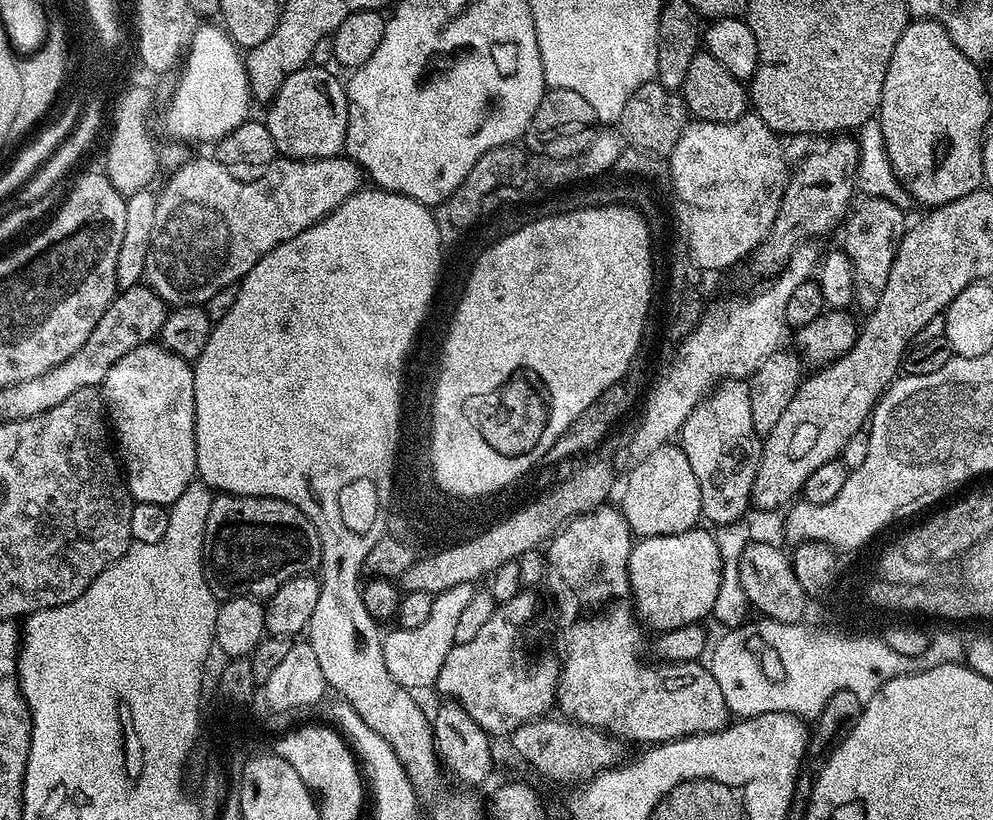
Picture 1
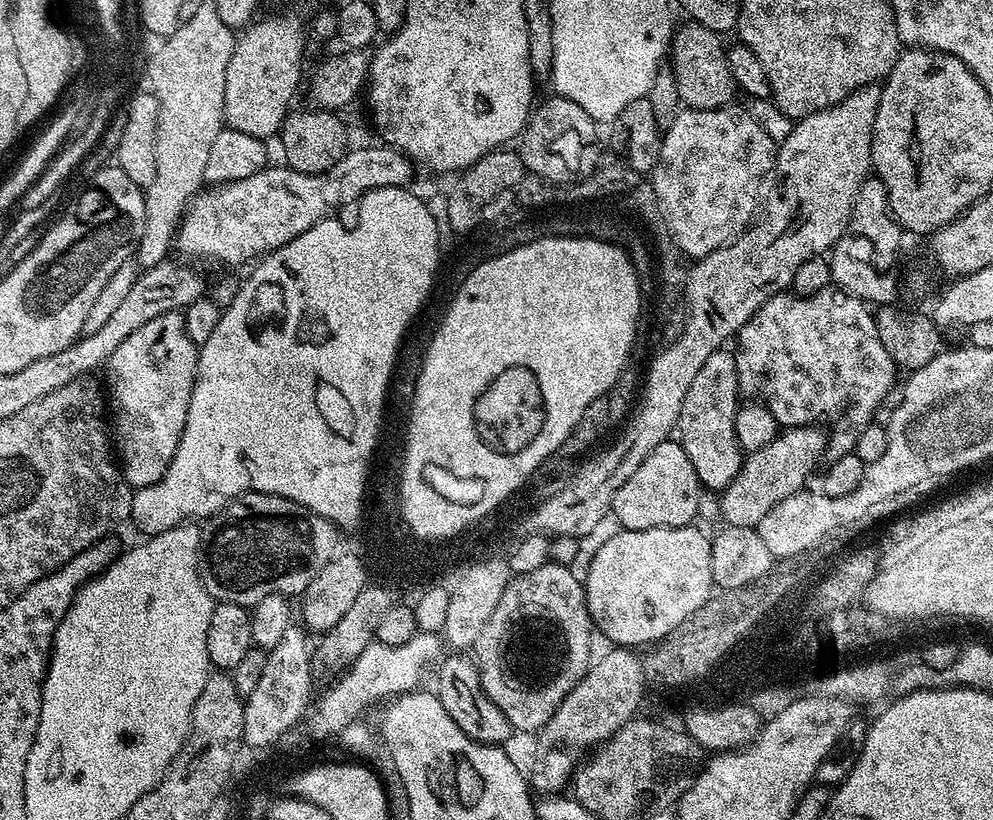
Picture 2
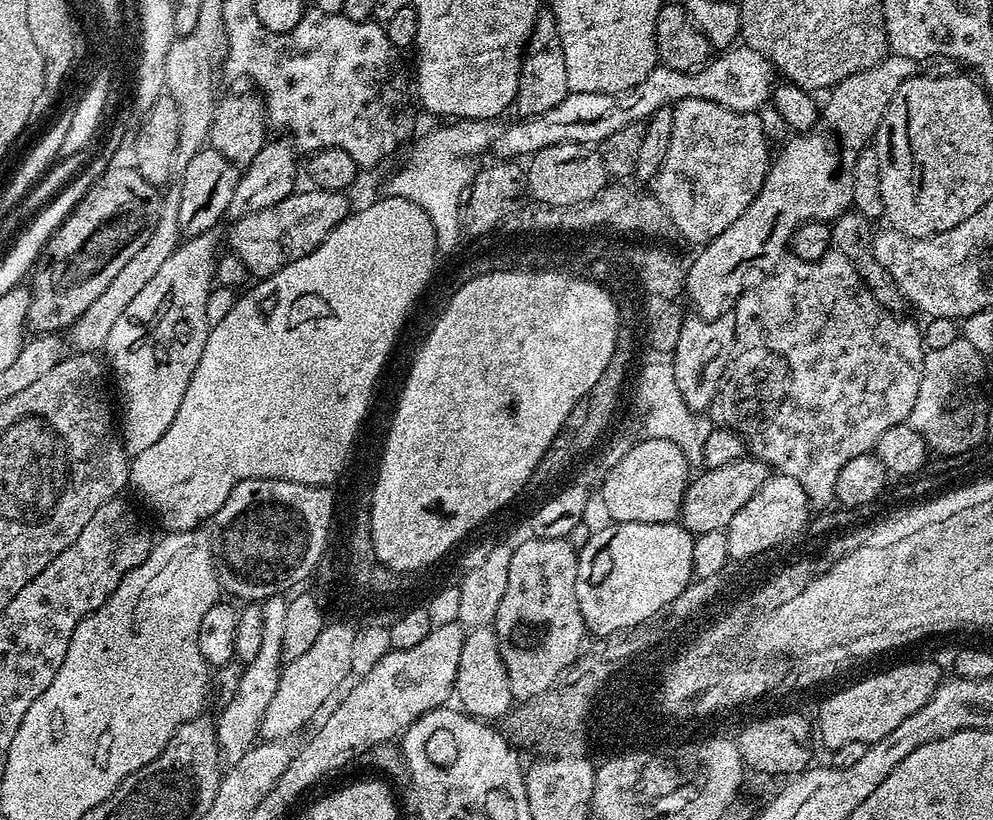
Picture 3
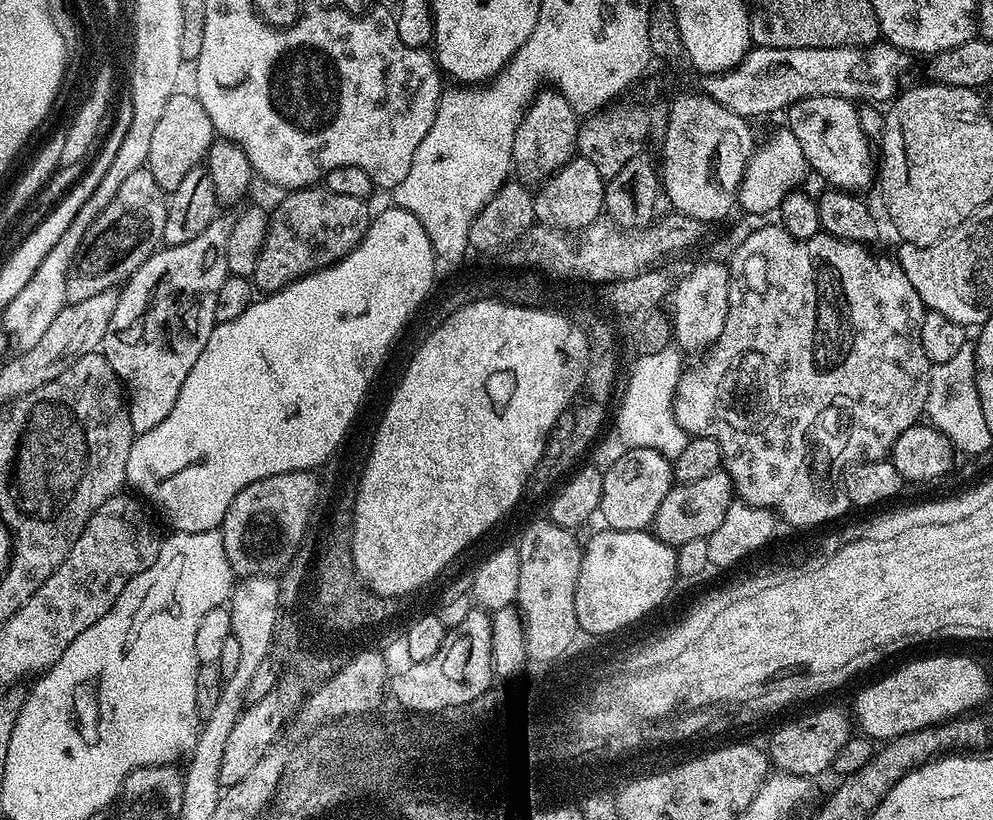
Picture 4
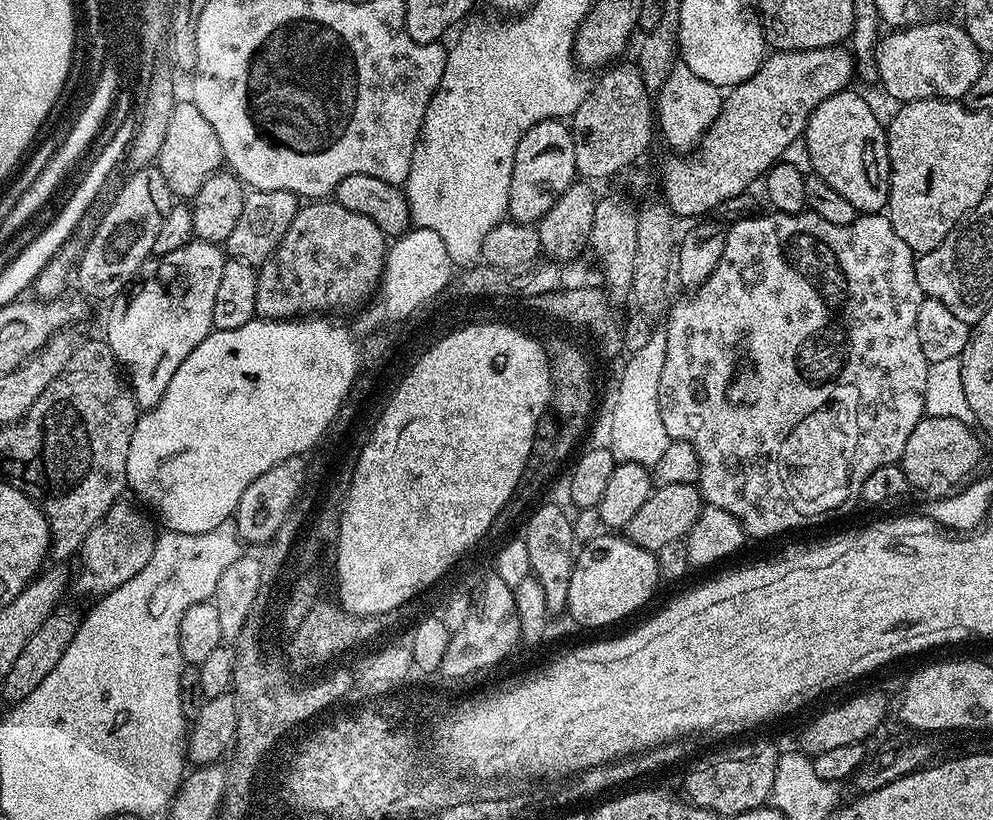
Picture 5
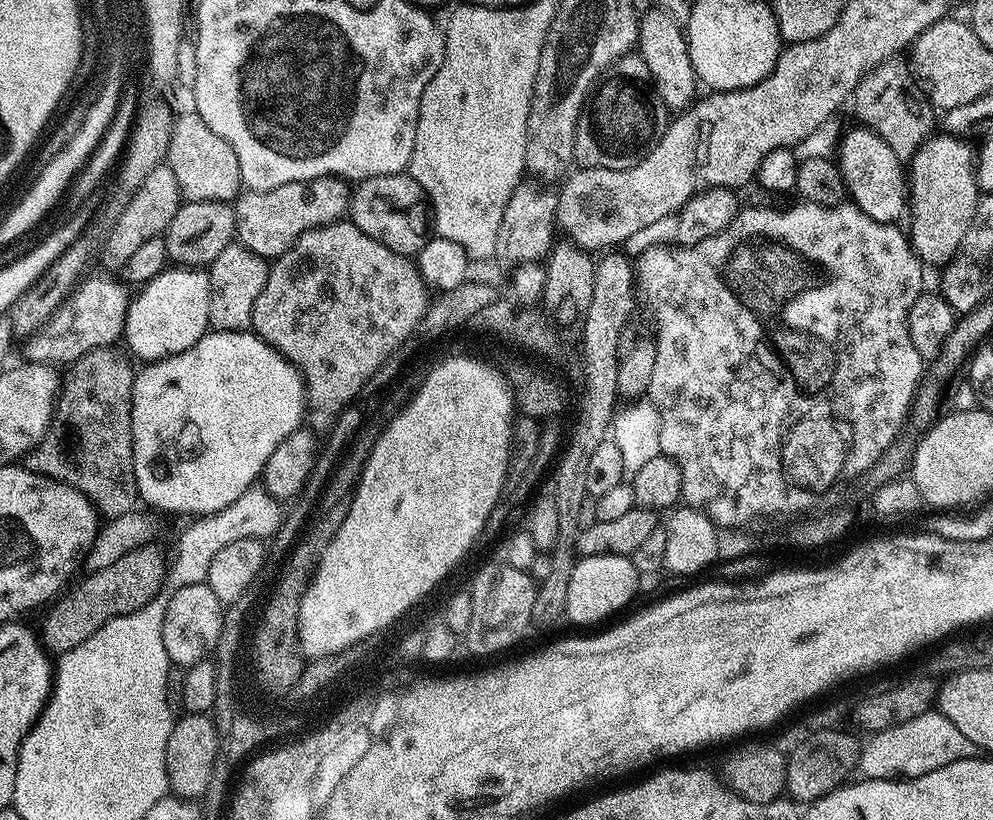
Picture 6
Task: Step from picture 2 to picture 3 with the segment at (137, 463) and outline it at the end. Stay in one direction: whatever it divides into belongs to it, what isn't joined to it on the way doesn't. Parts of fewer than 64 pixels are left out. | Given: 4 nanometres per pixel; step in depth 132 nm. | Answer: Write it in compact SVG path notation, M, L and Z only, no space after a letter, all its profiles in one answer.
M213 230L185 239L180 247L174 250L174 254L170 254L170 258L166 258L166 262L162 262L162 267L158 269L158 274L154 274L154 278L150 278L150 282L146 282L146 286L142 286L142 290L131 300L130 306L126 306L126 310L122 310L122 315L119 316L118 322L114 322L114 326L110 329L110 338L106 338L104 343L103 351L105 353L108 352L106 364L110 369L111 375L112 372L116 375L116 384L120 387L120 400L124 403L124 428L122 424L124 451L132 456L142 454L144 450L150 450L150 446L154 446L154 442L158 442L158 438L162 438L162 434L166 434L166 430L170 430L170 422L174 422L174 414L178 414L178 406L182 406L182 398L186 394L186 386L190 386L190 378L202 358L202 350L206 346L210 331L210 325L206 318L206 298L214 287L216 261L218 259L216 247L222 244L221 233L220 236L218 233L219 231Z

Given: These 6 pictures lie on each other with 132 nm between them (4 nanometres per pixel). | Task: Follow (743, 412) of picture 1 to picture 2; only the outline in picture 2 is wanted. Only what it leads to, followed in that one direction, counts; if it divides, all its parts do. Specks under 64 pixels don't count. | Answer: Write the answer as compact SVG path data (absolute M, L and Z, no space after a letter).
M728 350L710 354L694 382L690 382L690 390L686 390L678 425L679 442L705 489L723 491L744 464L746 453L735 436L735 416L741 400L735 355Z

